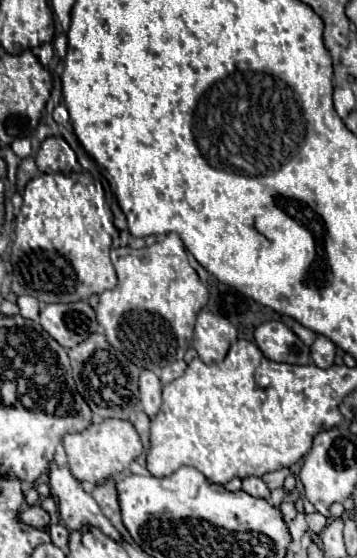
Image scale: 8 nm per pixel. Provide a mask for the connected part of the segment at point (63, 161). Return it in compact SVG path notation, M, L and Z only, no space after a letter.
M51 136L42 141L36 155L36 165L44 173L70 174L78 163L76 153L61 137Z

